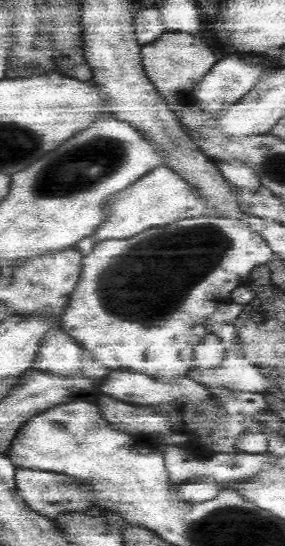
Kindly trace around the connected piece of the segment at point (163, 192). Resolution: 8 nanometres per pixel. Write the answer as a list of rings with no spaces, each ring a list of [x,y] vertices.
[[[159,165],[132,183],[130,187],[112,194],[104,203],[104,215],[101,224],[91,235],[97,241],[104,239],[126,239],[136,233],[142,233],[144,229],[150,229],[154,225],[166,225],[179,219],[198,218],[202,216],[229,217],[231,212],[208,205],[204,198],[204,191],[192,183],[192,179],[184,179],[180,171],[173,171],[166,165]]]

